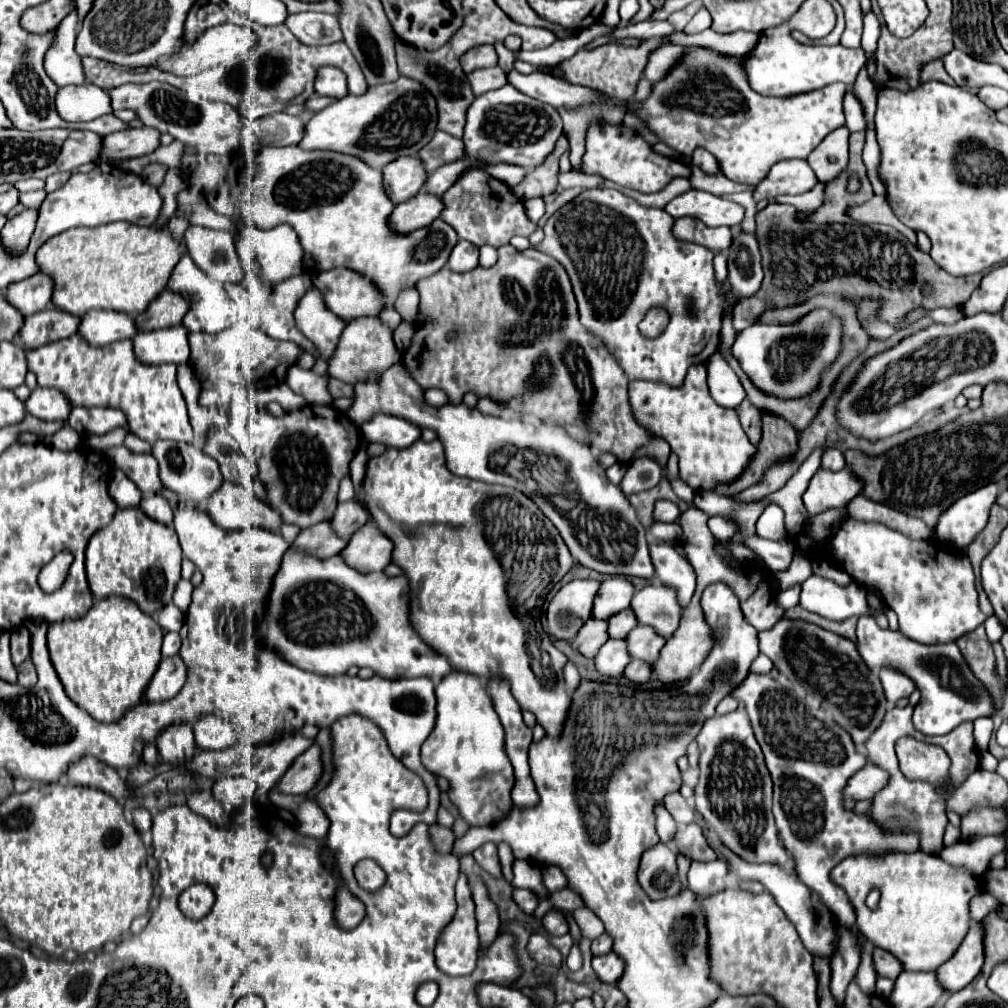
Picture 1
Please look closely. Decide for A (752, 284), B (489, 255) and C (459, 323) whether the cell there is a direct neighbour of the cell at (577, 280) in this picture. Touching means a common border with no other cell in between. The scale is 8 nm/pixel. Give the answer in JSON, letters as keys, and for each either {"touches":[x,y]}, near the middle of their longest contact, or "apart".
{"A":{"touches":[730,285]},"B":"apart","C":{"touches":[578,311]}}

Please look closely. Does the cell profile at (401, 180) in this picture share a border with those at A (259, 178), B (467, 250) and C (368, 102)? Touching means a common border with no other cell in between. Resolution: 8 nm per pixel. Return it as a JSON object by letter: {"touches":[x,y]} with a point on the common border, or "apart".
{"A":{"touches":[385,188]},"B":"apart","C":{"touches":[399,157]}}

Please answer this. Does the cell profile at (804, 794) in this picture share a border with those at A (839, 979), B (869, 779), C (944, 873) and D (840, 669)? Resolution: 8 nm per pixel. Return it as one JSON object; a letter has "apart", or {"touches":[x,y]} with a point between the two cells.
{"A":{"touches":[845,927]},"B":{"touches":[851,777]},"C":{"touches":[859,854]},"D":{"touches":[843,729]}}

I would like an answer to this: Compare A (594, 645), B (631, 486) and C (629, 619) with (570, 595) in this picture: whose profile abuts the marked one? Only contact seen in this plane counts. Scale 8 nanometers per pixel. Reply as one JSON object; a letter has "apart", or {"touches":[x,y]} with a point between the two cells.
{"A":{"touches":[580,629]},"B":"apart","C":"apart"}

